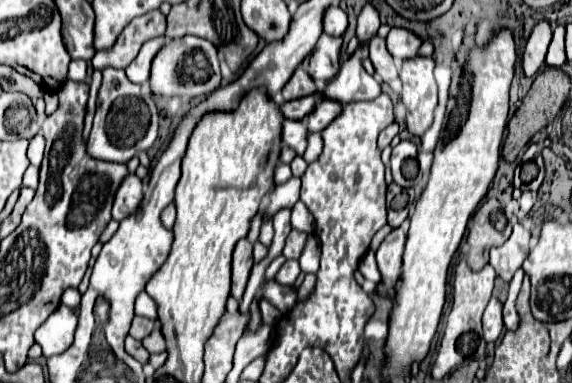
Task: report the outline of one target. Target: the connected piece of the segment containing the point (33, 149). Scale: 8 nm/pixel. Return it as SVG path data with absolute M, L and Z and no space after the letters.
M36 133L28 145L28 159L32 165L38 167L42 163L42 155L44 155L44 137L42 133Z

